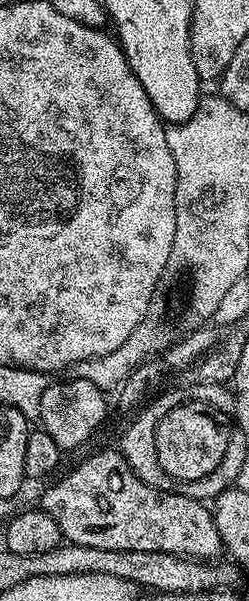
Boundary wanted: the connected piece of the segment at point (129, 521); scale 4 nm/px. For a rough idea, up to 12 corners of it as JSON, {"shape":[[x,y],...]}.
{"shape":[[116,448],[42,495],[68,544],[222,556],[210,506]]}

